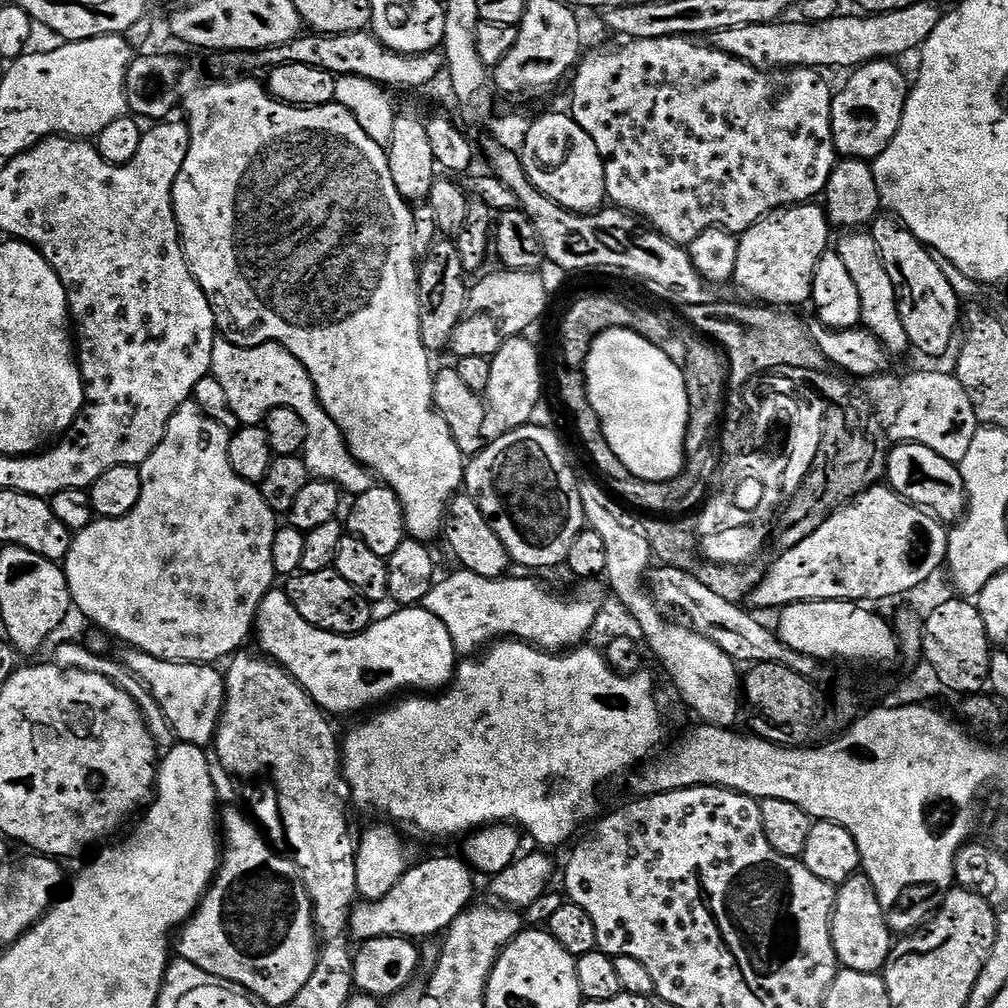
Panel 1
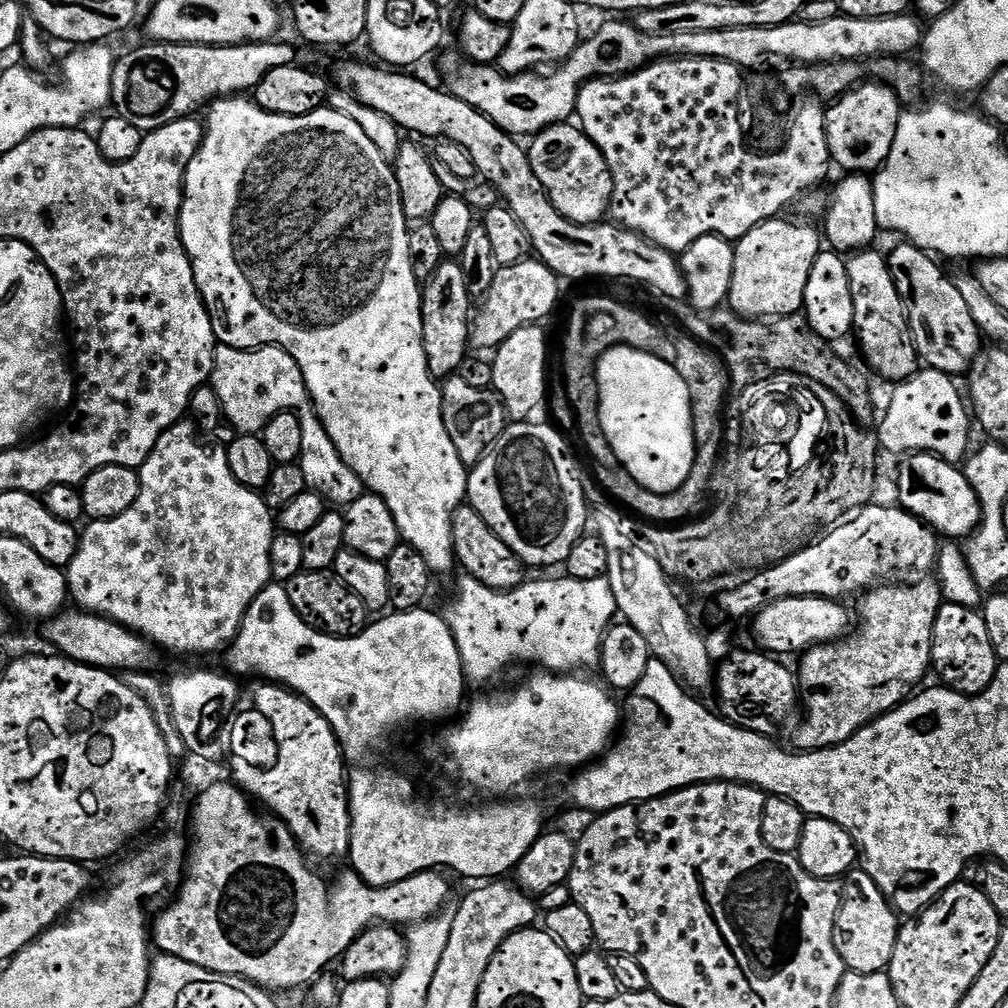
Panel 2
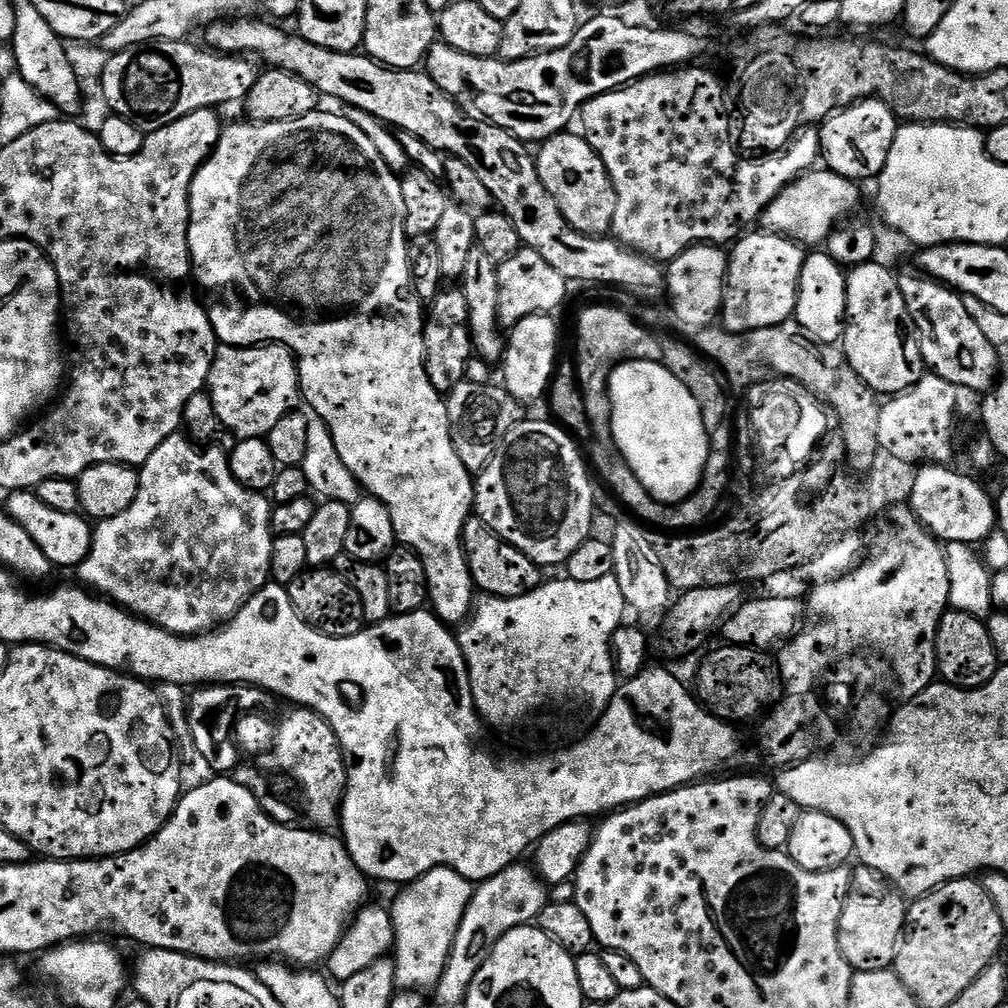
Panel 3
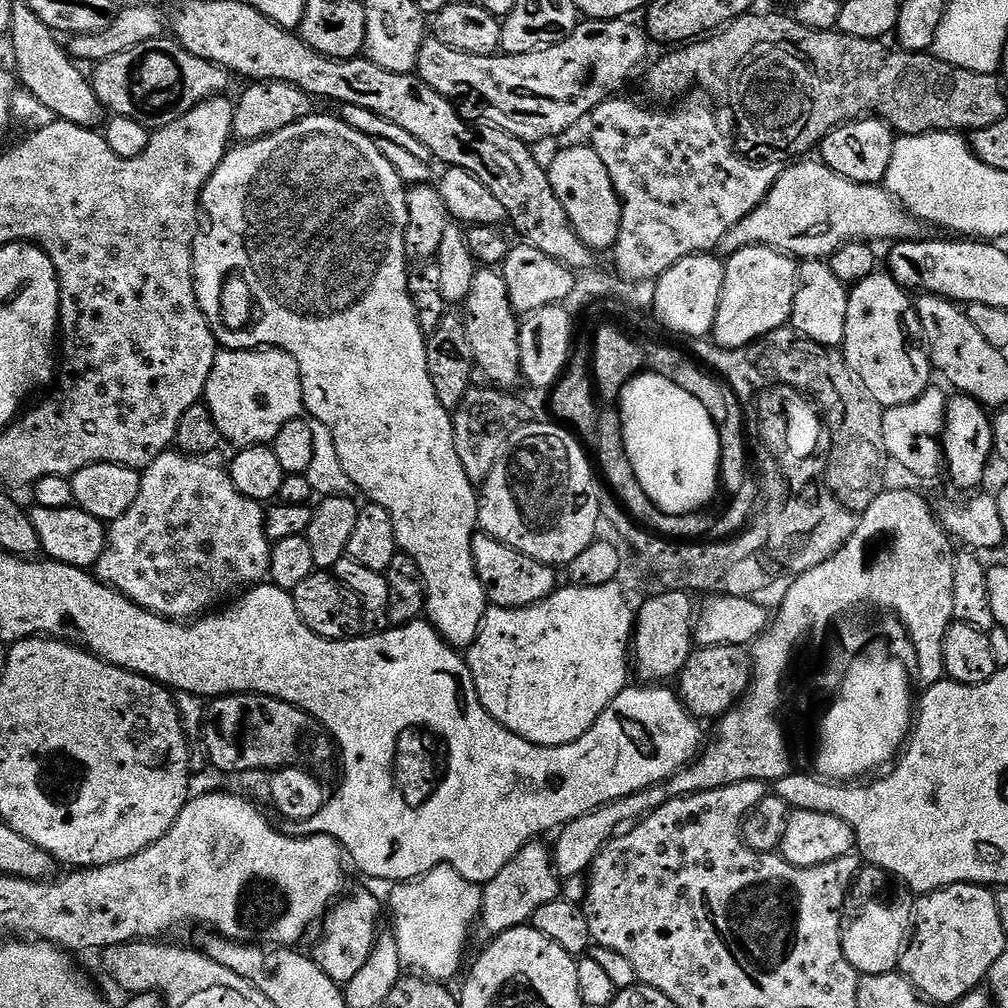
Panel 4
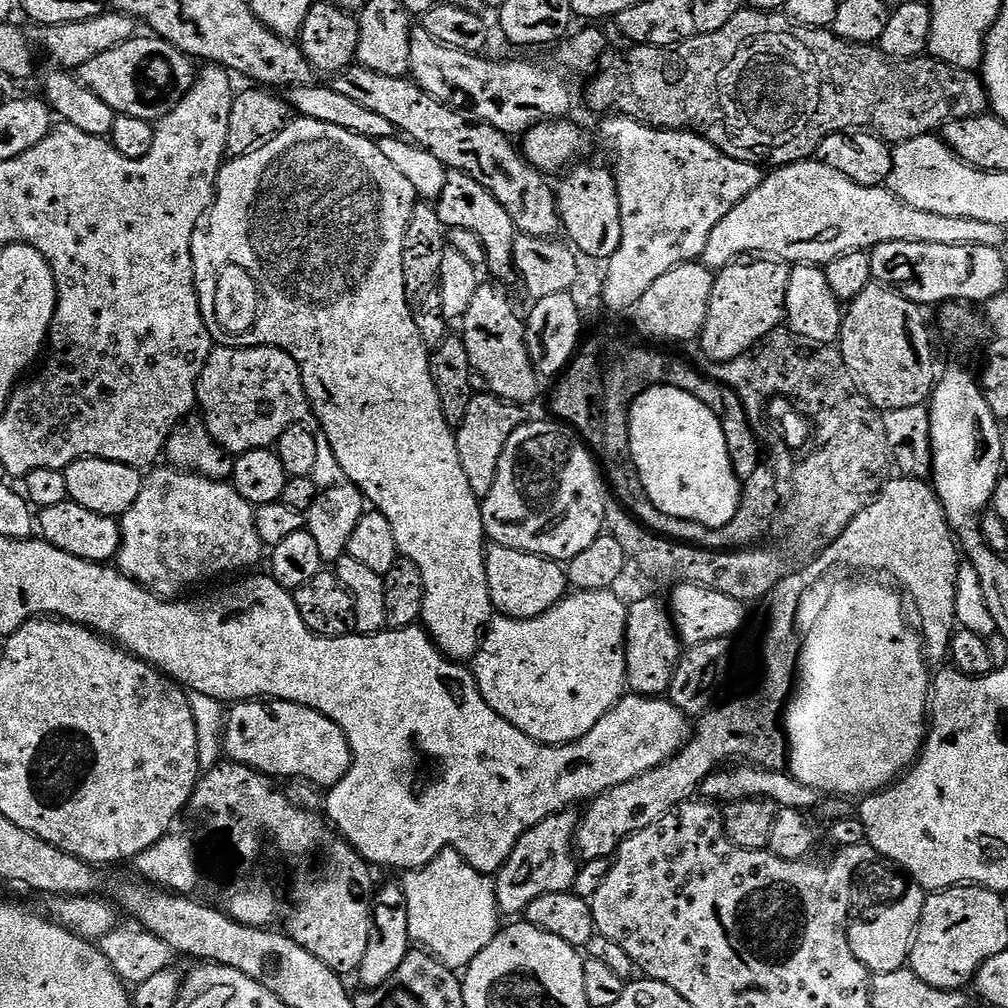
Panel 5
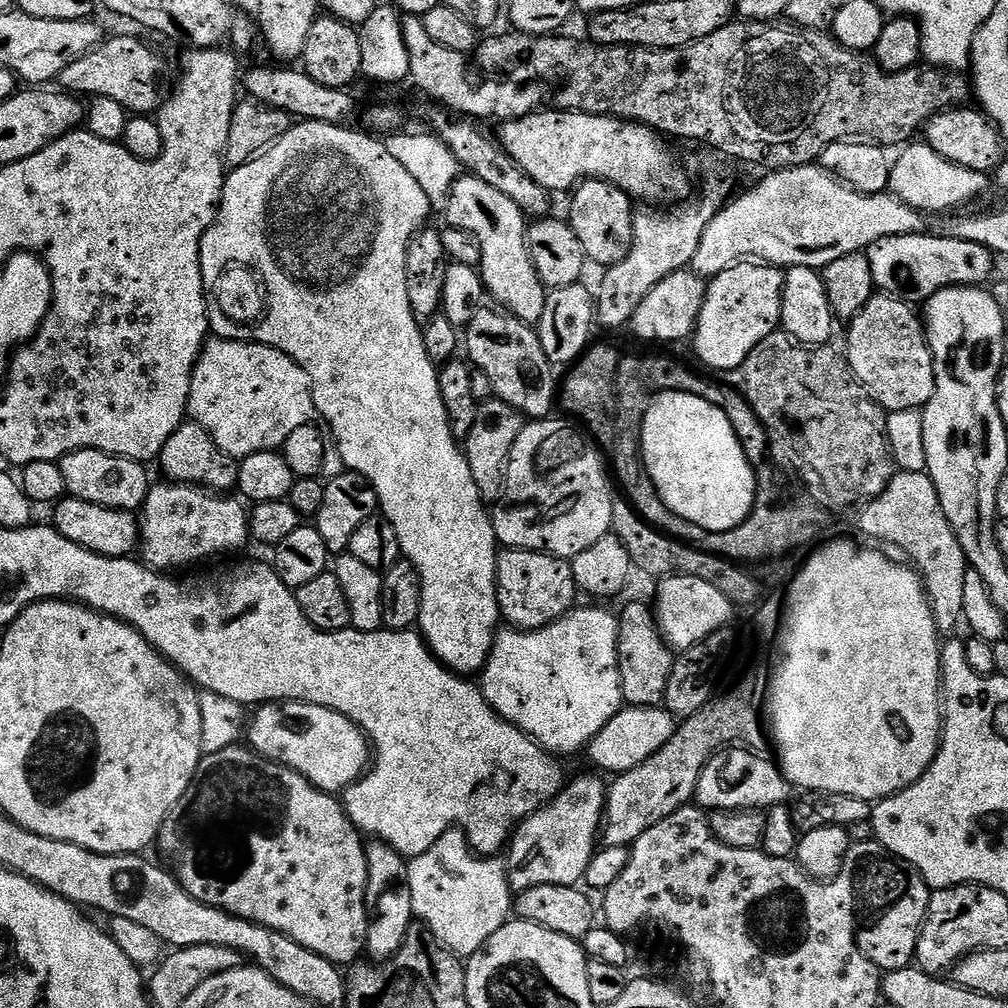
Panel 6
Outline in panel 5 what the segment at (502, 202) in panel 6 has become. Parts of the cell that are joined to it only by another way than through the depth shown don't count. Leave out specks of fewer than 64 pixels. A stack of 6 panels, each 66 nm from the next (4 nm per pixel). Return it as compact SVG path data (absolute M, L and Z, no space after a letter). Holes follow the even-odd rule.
M449 171L446 186L442 186L442 194L435 205L438 218L442 218L445 229L469 228L474 230L474 234L478 234L478 238L482 238L488 259L487 271L492 271L497 276L492 275L497 281L507 282L506 280L513 279L512 247L518 233L502 202L498 202L498 198L494 198L494 194L486 190L486 186L474 182L474 178L464 172Z

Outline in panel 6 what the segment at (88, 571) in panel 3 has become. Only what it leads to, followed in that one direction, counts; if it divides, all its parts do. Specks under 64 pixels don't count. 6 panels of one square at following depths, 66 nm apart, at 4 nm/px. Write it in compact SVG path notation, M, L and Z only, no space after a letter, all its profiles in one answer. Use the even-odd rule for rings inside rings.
M163 483L149 487L144 507L138 512L138 556L149 568L172 574L175 568L188 568L211 556L236 552L244 543L249 543L248 512L239 499L228 500L232 498L190 484Z

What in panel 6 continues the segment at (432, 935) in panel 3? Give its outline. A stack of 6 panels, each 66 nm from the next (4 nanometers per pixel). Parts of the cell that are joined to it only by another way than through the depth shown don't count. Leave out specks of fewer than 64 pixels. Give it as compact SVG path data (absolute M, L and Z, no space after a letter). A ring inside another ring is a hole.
M449 830L426 850L426 854L411 857L408 866L408 885L412 899L412 914L420 920L449 948L457 952L460 958L467 958L478 951L487 940L507 924L514 908L514 894L508 884L508 870L505 861L500 858L485 858L472 851L465 833Z

